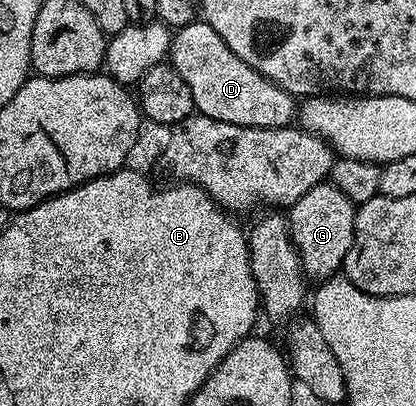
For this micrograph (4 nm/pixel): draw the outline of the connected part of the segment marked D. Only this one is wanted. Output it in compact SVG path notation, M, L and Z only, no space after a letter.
M195 21L186 27L176 28L167 59L175 73L187 81L194 108L215 121L244 127L288 127L298 114L294 96L251 69L247 61L239 61L239 57L227 49L227 41L223 41L209 23Z

